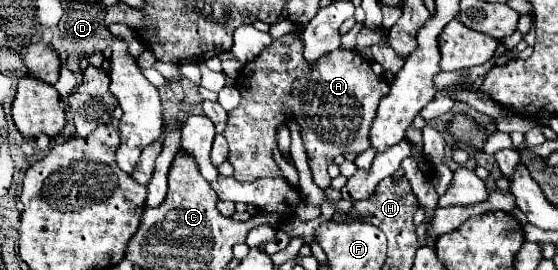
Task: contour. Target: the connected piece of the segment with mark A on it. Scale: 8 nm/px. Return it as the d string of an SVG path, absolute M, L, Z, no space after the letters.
M287 33L263 49L253 63L247 63L242 74L235 83L241 93L241 103L237 109L229 111L227 127L223 131L223 137L229 143L229 163L235 169L235 179L253 181L253 177L261 175L283 177L283 171L273 159L273 149L277 145L279 127L287 125L285 111L291 111L301 127L309 169L313 181L321 189L327 189L331 183L327 167L337 155L359 155L371 147L369 131L377 117L381 97L389 93L389 85L383 77L373 73L371 63L357 51L339 47L309 63L303 57L301 35Z

